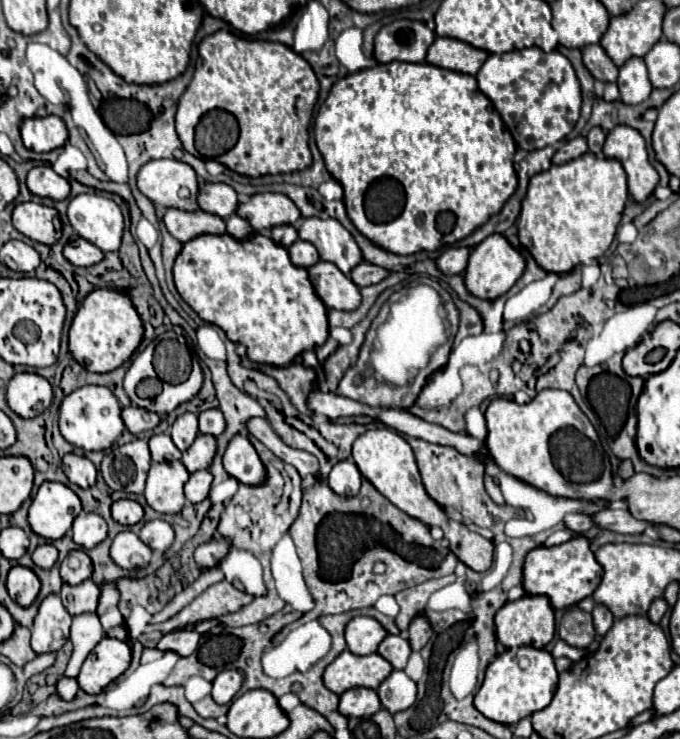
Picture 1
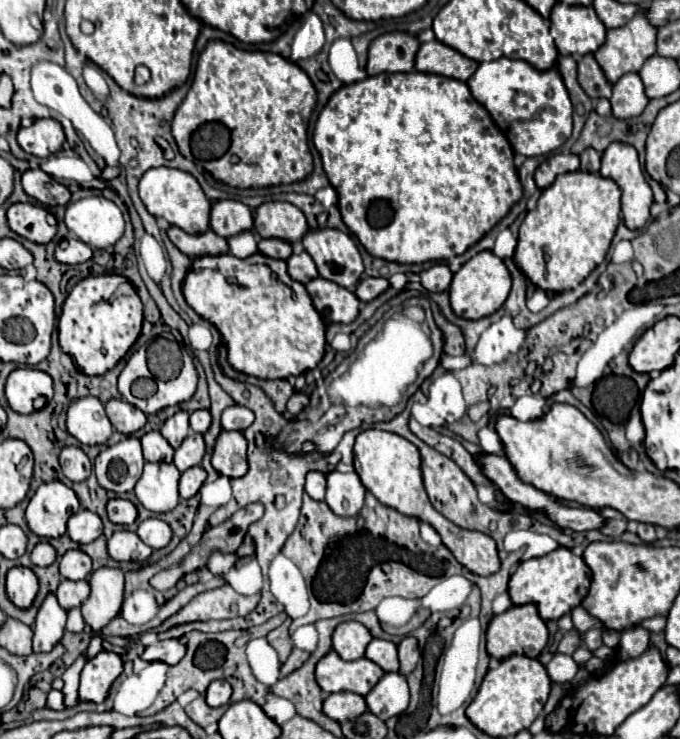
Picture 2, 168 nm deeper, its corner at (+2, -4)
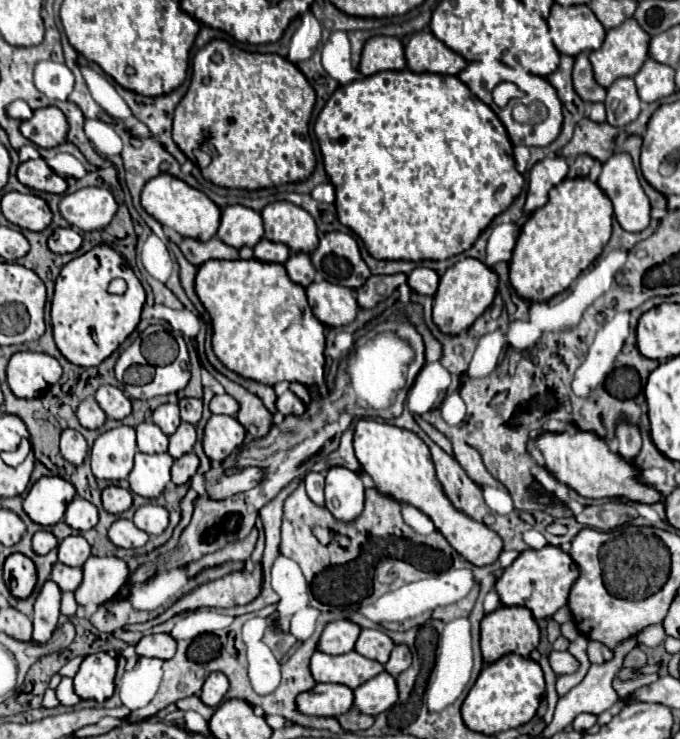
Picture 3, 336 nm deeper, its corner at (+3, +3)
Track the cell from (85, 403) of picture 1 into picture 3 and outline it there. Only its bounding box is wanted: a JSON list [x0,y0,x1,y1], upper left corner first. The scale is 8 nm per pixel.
[76,398,106,430]

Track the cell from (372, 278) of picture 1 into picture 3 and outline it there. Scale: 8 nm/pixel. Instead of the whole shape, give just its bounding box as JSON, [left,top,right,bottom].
[356,274,406,308]

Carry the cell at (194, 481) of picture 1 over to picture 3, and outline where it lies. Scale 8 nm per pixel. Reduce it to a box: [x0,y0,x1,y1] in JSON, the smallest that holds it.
[172,452,198,484]

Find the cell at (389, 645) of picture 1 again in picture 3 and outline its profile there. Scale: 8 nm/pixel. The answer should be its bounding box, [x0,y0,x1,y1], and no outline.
[354,628,394,664]

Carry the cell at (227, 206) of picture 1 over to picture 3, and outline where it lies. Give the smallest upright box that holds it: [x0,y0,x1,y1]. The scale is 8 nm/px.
[218,204,264,250]

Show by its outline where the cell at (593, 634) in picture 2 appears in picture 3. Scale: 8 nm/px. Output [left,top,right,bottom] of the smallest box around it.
[588,640,614,664]

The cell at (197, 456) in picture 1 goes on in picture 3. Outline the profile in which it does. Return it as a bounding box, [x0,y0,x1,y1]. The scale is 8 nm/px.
[168,422,196,458]

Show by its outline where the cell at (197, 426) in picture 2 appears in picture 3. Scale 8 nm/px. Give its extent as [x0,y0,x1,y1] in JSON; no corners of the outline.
[178,398,202,424]

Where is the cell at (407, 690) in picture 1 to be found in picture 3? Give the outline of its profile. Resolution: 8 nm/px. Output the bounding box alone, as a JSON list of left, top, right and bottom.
[354,672,398,716]

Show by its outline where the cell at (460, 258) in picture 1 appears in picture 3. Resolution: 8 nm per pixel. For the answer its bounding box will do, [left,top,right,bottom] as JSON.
[408,268,438,296]

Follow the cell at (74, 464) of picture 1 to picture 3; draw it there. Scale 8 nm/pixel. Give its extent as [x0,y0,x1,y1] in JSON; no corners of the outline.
[60,428,88,466]

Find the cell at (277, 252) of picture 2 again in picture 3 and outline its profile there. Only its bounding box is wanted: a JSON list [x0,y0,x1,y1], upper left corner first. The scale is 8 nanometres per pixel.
[254,240,290,264]

